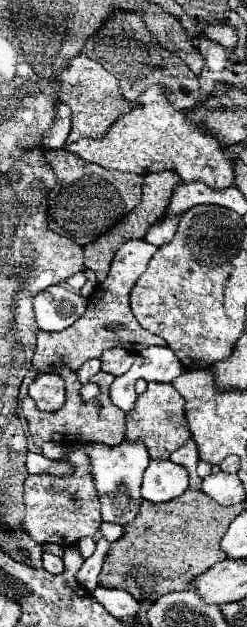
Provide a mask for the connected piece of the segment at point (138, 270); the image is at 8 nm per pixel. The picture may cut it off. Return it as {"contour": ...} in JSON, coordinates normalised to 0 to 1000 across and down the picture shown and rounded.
{"contour":[[[514,384],[482,394],[466,404],[466,413],[449,419],[449,432],[417,451],[393,455],[385,467],[360,474],[352,496],[263,528],[239,531],[190,531],[190,528],[150,528],[150,557],[134,566],[134,585],[150,598],[174,595],[215,595],[223,579],[255,579],[287,592],[312,592],[352,573],[401,569],[417,560],[449,553],[498,553],[522,563],[563,563],[603,550],[668,550],[668,544],[587,525],[555,515],[555,509],[530,499],[522,490],[522,464],[555,451],[563,439],[595,429],[603,413],[636,394],[619,394],[595,384]]]}

